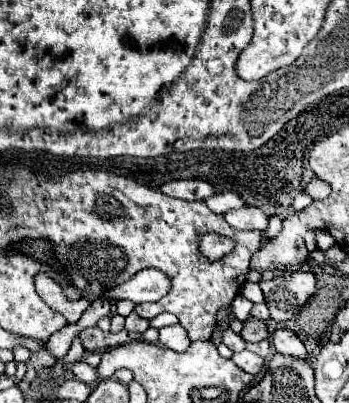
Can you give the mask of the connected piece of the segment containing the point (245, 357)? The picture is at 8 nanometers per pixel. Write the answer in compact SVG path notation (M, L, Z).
M242 350L242 352L234 354L232 360L234 360L234 364L236 364L238 368L242 368L244 372L250 372L250 374L254 374L254 376L260 374L260 372L264 370L264 366L266 366L266 360L260 358L258 354L250 352L250 350Z

